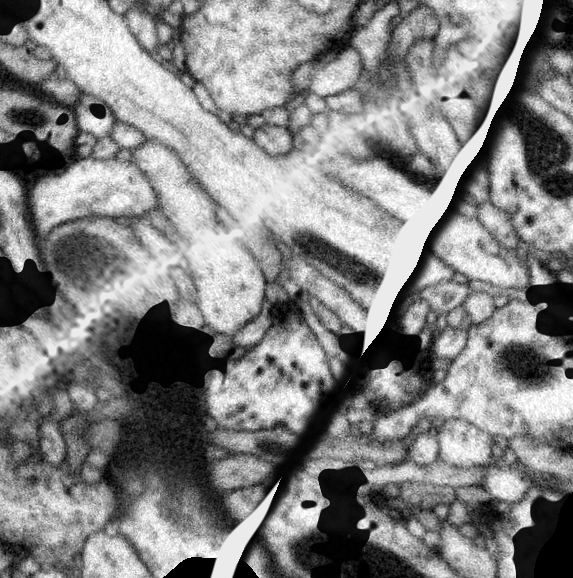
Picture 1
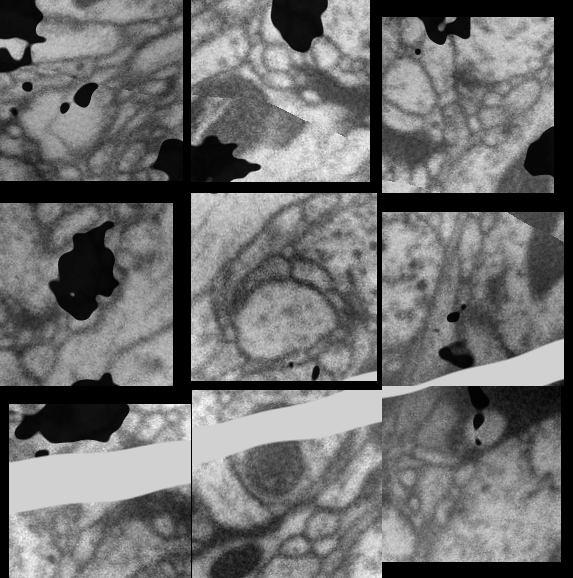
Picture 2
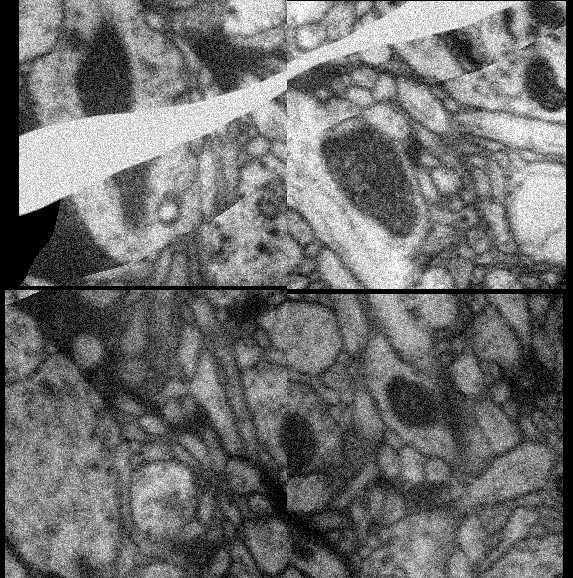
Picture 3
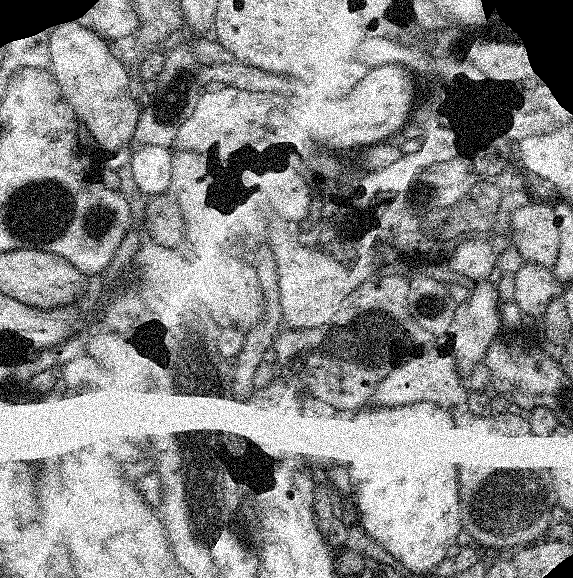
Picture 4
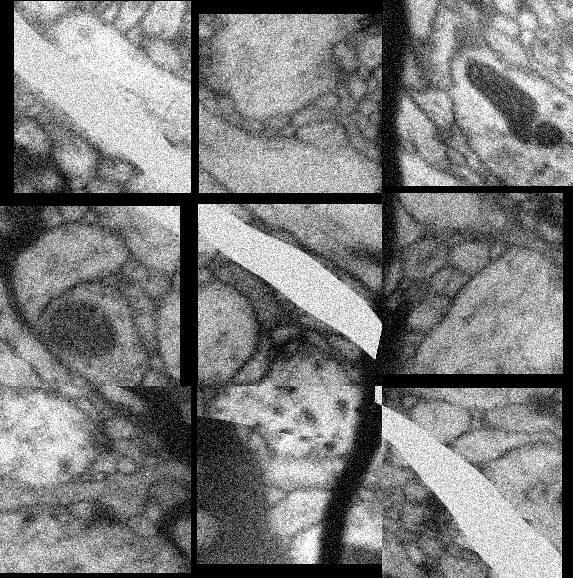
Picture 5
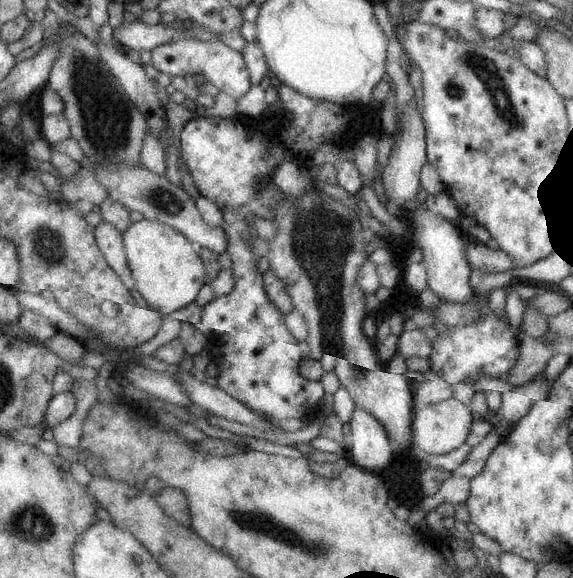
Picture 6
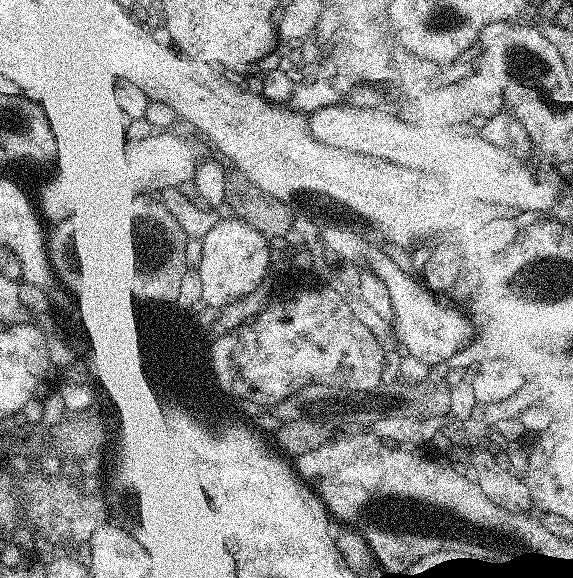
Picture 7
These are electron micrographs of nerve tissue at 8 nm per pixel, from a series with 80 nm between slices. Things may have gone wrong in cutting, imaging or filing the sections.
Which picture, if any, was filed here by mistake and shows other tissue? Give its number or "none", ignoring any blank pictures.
4

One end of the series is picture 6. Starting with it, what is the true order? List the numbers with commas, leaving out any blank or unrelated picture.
6, 3, 2, 5, 1, 7

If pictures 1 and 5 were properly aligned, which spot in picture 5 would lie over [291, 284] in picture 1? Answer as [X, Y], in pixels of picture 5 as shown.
[298, 323]

